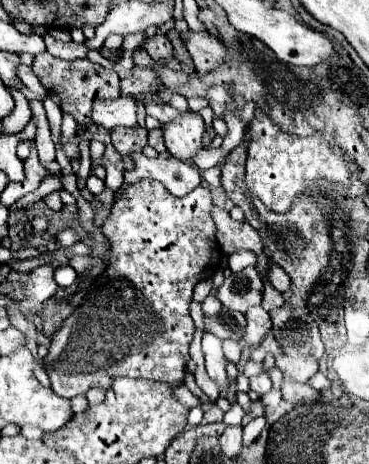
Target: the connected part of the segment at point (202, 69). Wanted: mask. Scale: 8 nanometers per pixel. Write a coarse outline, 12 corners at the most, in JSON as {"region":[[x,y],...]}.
{"region":[[209,31],[181,39],[199,73],[223,63],[225,47]]}

